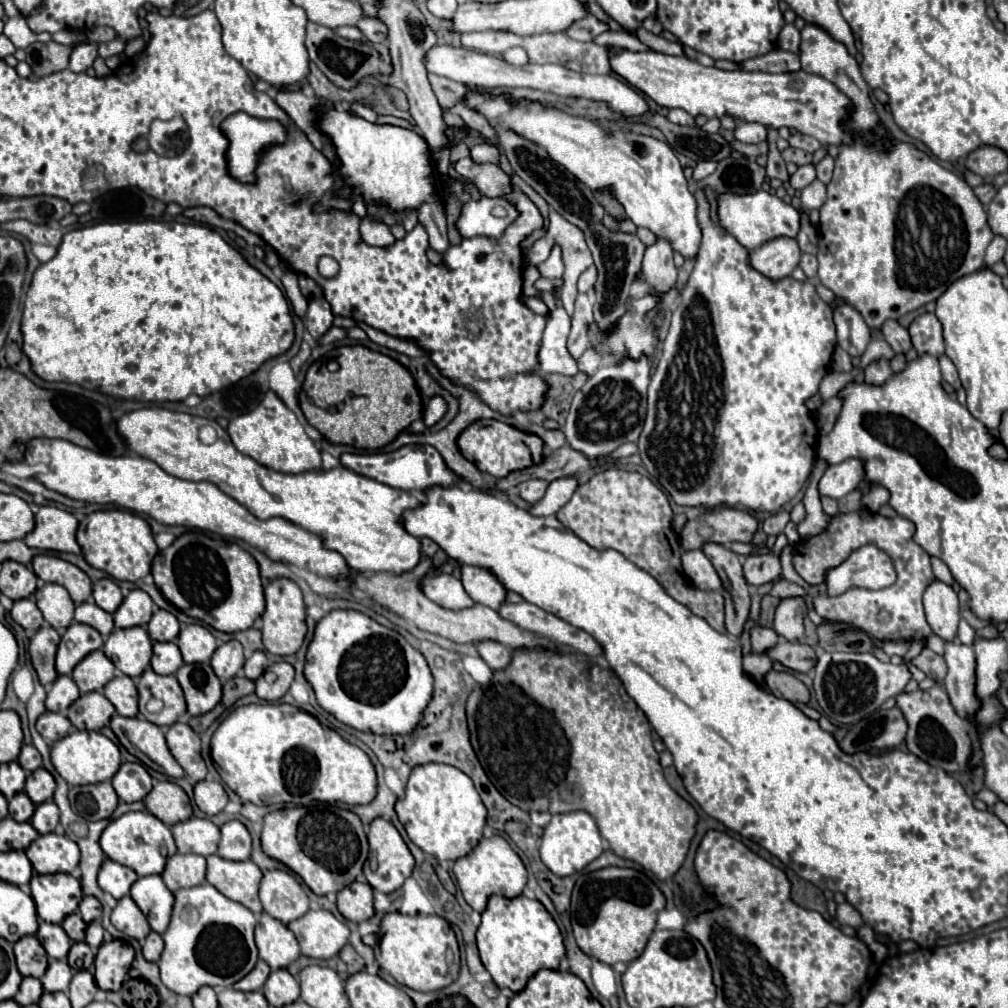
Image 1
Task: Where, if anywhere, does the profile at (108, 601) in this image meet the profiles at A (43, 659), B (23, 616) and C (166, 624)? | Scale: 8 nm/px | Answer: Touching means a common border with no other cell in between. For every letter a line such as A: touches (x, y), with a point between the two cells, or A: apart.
A: apart
B: apart
C: apart

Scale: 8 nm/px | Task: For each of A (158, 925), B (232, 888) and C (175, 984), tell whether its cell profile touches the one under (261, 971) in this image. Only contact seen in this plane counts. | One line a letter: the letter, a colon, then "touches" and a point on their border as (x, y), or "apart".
A: apart
B: apart
C: touches (246, 975)

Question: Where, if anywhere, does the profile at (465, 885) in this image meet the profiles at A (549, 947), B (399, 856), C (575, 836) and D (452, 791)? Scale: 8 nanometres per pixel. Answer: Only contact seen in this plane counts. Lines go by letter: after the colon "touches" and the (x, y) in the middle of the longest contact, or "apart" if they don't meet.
A: touches (500, 895)
B: apart
C: apart
D: touches (467, 853)

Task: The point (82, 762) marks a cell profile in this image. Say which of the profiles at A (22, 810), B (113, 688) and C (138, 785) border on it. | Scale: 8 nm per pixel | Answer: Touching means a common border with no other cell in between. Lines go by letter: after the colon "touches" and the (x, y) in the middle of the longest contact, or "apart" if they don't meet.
A: apart
B: apart
C: touches (118, 769)

